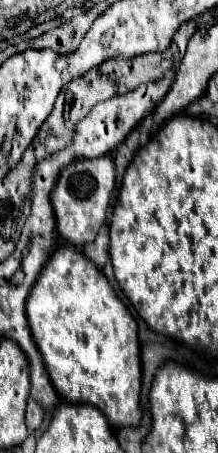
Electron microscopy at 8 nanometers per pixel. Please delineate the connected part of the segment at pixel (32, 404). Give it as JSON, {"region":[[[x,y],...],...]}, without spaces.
{"region":[[[29,400],[29,404],[27,404],[25,422],[27,422],[27,428],[31,432],[35,432],[41,426],[41,422],[43,422],[43,410],[41,410],[41,406],[35,400]]]}

